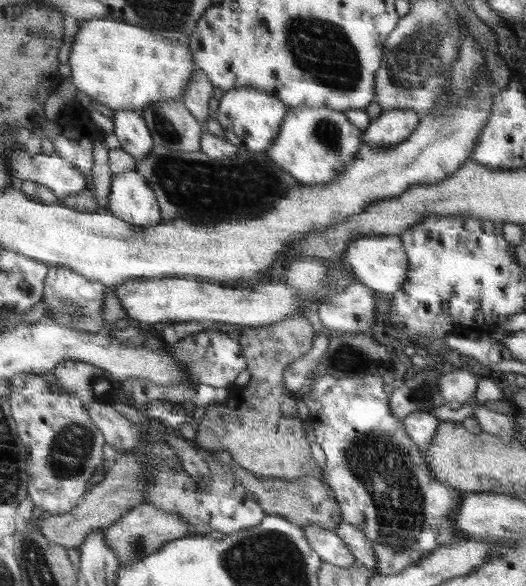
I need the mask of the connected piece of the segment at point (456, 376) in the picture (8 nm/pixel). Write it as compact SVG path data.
M450 369L441 375L438 391L446 403L469 401L474 395L474 369Z

